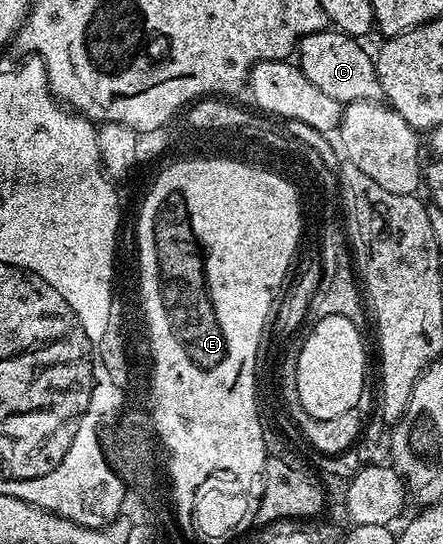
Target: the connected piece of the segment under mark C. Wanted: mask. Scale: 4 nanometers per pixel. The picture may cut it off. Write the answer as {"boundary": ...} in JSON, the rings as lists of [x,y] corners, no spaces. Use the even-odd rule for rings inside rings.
{"boundary":[[[325,29],[318,33],[307,35],[298,44],[298,66],[300,71],[322,93],[334,97],[342,105],[358,103],[362,99],[379,100],[382,95],[380,78],[376,72],[376,65],[371,54],[364,52],[359,38],[344,35],[335,29]]]}

